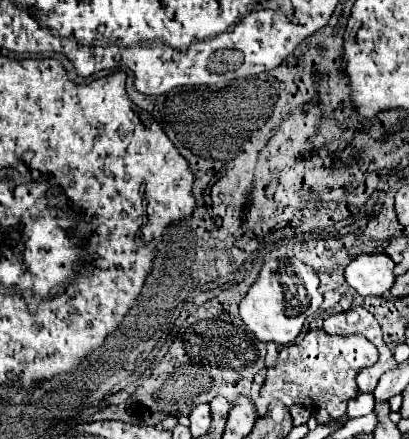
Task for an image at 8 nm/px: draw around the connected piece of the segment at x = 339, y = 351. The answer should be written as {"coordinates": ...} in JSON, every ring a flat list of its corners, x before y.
{"coordinates":[[311,329,299,343,279,349,277,363,267,367,261,395,255,401,257,413,265,415,271,401,279,399,287,407,305,405,309,409,325,407,331,419,339,419,347,411,347,401,359,393,355,377,363,367,377,363,377,347,363,335,329,335,323,329]]}

